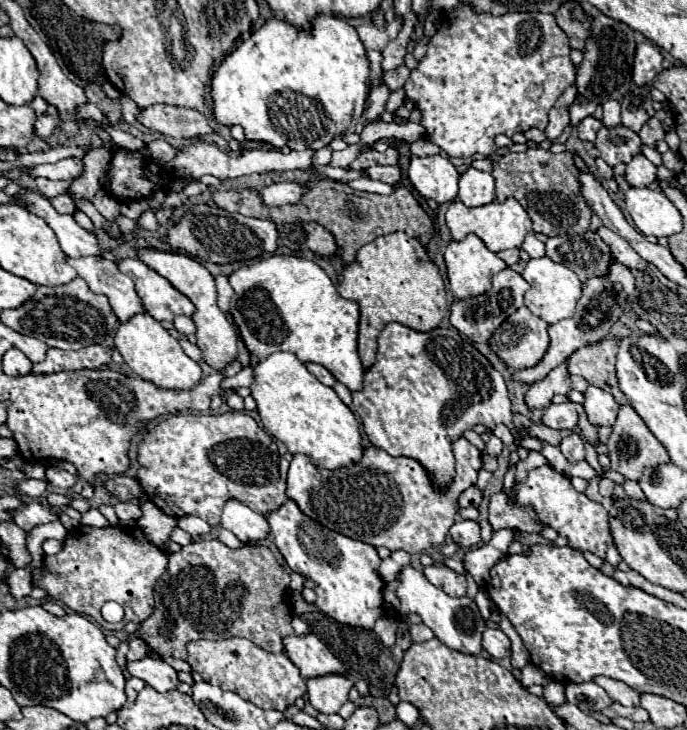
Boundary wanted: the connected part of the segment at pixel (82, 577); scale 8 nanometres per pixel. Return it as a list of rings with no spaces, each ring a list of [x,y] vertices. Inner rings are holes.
[[[79,525],[69,531],[63,549],[57,555],[47,555],[45,575],[33,585],[43,587],[51,599],[63,601],[77,613],[93,617],[101,627],[119,631],[129,621],[143,623],[153,613],[153,585],[167,569],[167,553],[149,543],[141,527],[85,527]],[[107,601],[115,601],[125,609],[125,619],[119,623],[107,623],[101,615],[101,607]]]

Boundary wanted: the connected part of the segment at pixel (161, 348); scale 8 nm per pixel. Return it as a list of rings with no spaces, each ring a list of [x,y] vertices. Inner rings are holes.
[[[137,313],[127,323],[119,325],[115,333],[115,349],[123,355],[125,363],[133,369],[133,373],[155,385],[167,389],[191,389],[201,381],[201,367],[191,361],[183,353],[179,341],[171,337],[169,331],[147,313]]]

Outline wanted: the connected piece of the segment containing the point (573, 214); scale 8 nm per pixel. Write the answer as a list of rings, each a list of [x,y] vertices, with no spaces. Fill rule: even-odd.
[[[527,149],[523,153],[505,153],[493,161],[493,177],[497,185],[497,201],[515,197],[533,221],[533,231],[547,237],[583,235],[591,225],[591,211],[581,195],[579,171],[573,163],[573,153],[563,151],[553,155],[545,149]]]

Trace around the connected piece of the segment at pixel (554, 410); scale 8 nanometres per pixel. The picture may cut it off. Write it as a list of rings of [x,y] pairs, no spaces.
[[[563,403],[563,405],[551,405],[543,413],[543,425],[551,429],[573,429],[577,425],[577,403]]]

